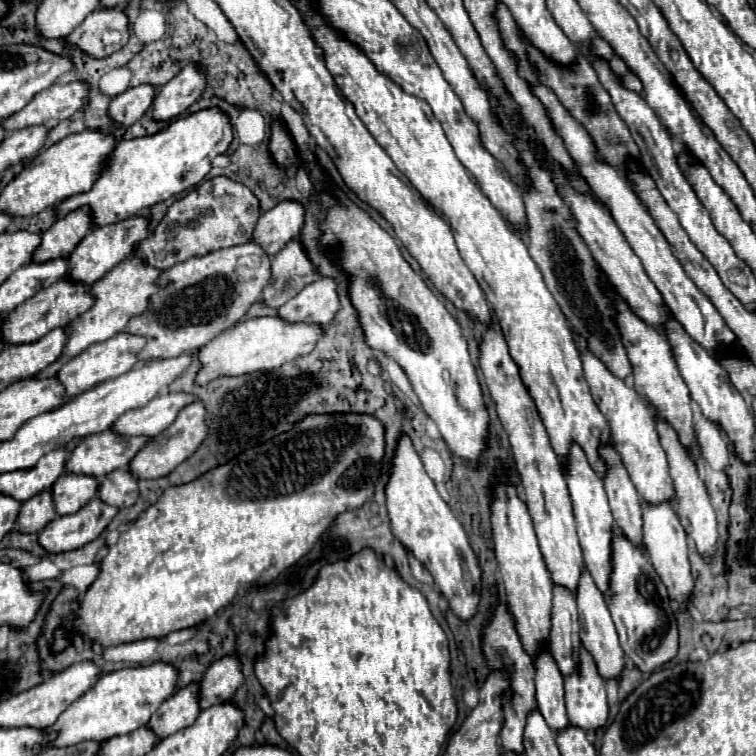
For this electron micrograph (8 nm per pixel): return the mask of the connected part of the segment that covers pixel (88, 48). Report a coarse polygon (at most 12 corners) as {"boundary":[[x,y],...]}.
{"boundary":[[98,8],[66,36],[94,58],[124,44],[106,44],[106,30],[128,34],[128,16],[120,8]]}

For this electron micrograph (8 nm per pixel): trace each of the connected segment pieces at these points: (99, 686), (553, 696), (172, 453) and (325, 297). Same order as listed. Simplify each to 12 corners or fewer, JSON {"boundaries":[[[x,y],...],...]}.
{"boundaries":[[[168,662],[104,674],[54,746],[130,734],[174,694]],[[548,650],[534,658],[536,702],[550,730],[568,728],[564,678]],[[202,402],[130,462],[136,478],[168,476],[208,436]],[[318,278],[278,308],[288,322],[328,326],[340,310],[334,278]]]}

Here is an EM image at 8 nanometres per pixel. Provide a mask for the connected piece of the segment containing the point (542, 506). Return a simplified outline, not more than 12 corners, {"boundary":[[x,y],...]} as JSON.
{"boundary":[[492,326],[480,366],[550,578],[584,562],[560,460]]}

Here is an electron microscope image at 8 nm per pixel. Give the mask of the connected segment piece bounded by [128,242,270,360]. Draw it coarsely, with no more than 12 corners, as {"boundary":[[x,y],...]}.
{"boundary":[[256,242],[174,264],[128,324],[138,358],[200,350],[260,300]]}

